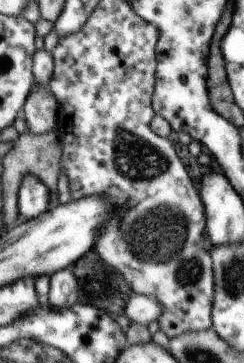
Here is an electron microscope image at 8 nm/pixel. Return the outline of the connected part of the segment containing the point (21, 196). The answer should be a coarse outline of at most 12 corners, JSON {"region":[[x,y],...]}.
{"region":[[35,174],[18,192],[18,222],[46,213],[51,193]]}

